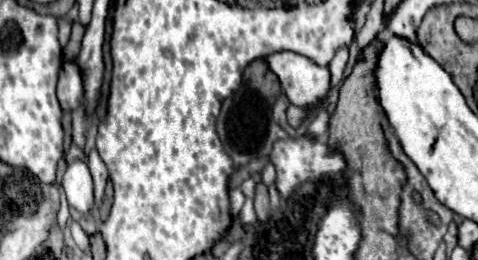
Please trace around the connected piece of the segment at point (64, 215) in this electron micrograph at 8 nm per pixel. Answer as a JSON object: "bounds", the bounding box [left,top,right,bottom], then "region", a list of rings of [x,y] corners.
{"bounds":[57,184,70,231],"region":[[[61,184],[58,185],[58,189],[60,191],[60,209],[57,214],[57,224],[64,231],[70,218],[69,204]]]}

